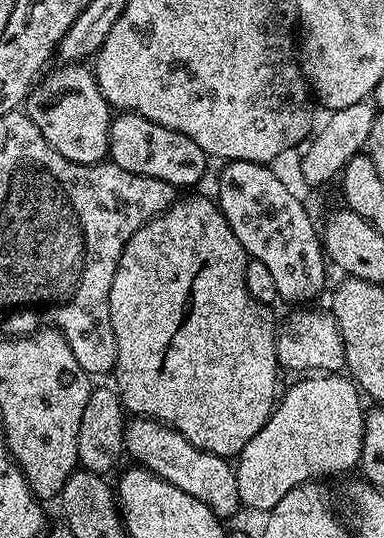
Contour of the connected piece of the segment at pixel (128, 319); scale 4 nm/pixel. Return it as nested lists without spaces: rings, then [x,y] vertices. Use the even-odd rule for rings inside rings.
[[[179,196],[173,205],[166,208],[165,213],[146,222],[145,225],[139,227],[136,235],[132,235],[132,239],[128,239],[128,243],[120,255],[120,263],[116,267],[116,275],[112,279],[112,291],[110,292],[112,325],[116,331],[116,343],[118,344],[116,388],[122,395],[123,406],[131,414],[157,419],[169,425],[177,433],[184,435],[184,439],[188,439],[188,443],[192,443],[195,449],[234,459],[241,453],[243,447],[258,434],[260,427],[264,427],[264,423],[270,418],[270,413],[275,407],[276,398],[279,396],[278,335],[276,319],[274,321],[273,315],[266,310],[269,308],[263,302],[257,301],[248,291],[246,282],[248,254],[240,240],[236,239],[228,219],[222,214],[219,206],[211,198],[210,201],[206,197]]]

